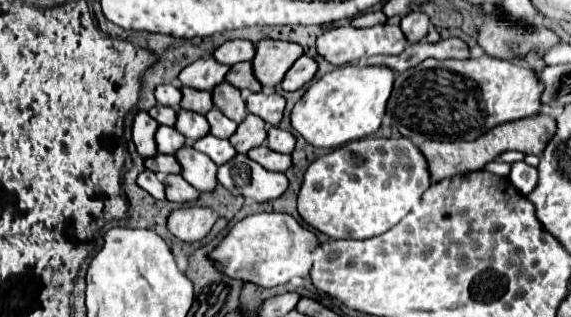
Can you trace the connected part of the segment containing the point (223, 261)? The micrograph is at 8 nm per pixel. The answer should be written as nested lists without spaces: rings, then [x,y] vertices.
[[[258,213],[238,221],[224,241],[212,251],[214,263],[228,275],[240,281],[250,281],[262,287],[288,283],[292,277],[306,277],[312,269],[318,237],[286,213]]]

